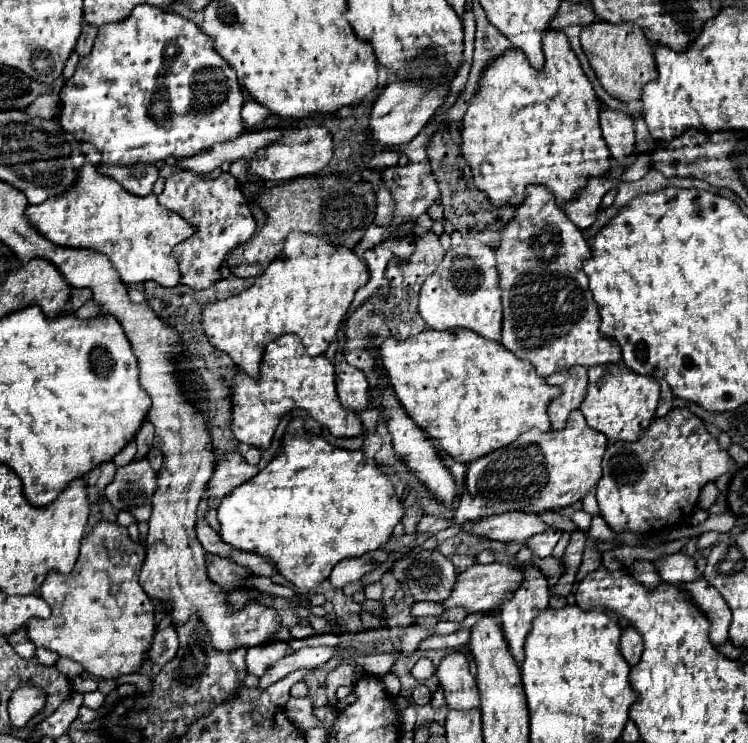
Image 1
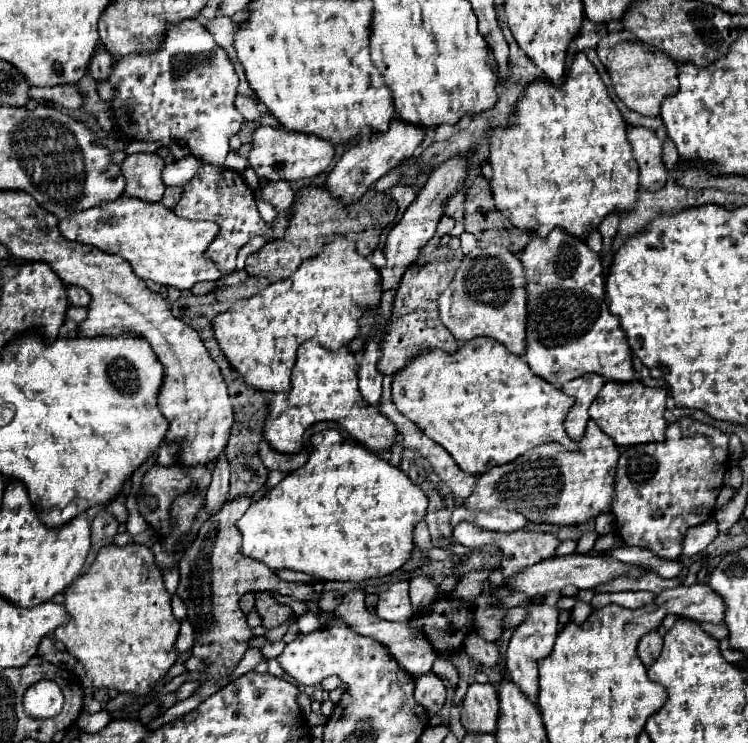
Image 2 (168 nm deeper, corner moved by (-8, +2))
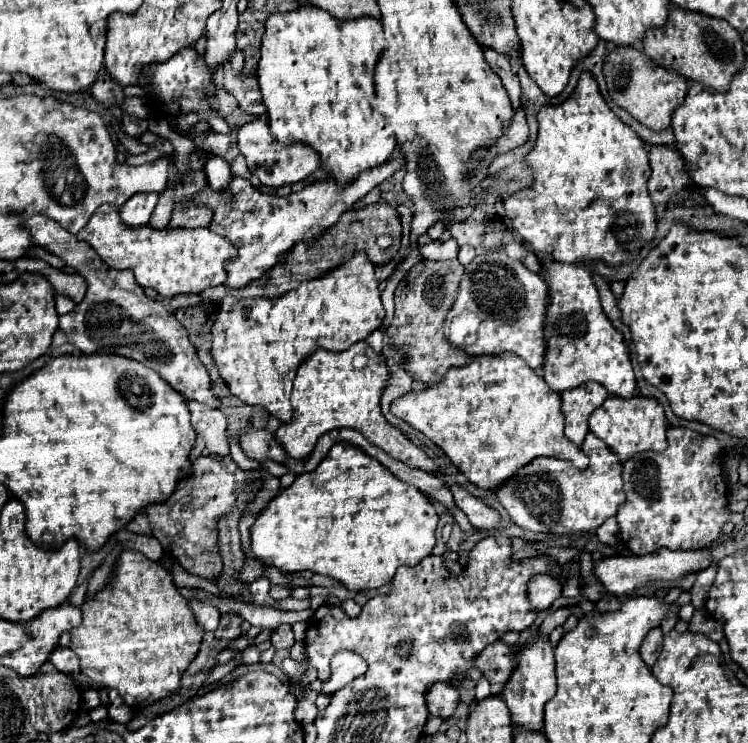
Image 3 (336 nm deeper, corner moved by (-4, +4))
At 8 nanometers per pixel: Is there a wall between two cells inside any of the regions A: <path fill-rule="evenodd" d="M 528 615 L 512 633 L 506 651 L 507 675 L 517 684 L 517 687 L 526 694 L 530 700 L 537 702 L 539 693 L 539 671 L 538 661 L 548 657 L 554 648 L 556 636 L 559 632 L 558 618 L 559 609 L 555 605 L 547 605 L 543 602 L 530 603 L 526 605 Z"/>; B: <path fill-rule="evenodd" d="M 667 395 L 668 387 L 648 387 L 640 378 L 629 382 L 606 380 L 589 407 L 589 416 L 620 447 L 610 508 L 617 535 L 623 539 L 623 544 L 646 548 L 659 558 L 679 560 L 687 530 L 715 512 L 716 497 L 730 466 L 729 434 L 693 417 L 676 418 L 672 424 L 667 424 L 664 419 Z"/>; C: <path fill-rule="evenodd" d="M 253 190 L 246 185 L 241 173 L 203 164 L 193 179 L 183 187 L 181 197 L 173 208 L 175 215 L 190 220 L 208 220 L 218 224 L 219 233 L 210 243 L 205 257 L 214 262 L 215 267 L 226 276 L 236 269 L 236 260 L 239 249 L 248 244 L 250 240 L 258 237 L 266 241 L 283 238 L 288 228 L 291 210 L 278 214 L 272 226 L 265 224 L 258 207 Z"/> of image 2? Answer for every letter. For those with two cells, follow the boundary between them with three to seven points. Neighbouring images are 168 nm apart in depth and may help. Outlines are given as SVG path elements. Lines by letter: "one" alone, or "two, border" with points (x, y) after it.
A: one
B: two, border (667, 424), (663, 440), (641, 442), (635, 445), (620, 447)
C: one

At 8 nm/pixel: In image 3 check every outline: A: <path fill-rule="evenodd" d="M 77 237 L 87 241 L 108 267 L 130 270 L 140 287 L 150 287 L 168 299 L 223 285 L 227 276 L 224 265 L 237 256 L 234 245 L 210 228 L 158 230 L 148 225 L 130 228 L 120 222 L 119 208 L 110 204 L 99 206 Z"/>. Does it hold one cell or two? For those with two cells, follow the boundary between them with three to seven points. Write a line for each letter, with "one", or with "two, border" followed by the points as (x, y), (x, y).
A: one

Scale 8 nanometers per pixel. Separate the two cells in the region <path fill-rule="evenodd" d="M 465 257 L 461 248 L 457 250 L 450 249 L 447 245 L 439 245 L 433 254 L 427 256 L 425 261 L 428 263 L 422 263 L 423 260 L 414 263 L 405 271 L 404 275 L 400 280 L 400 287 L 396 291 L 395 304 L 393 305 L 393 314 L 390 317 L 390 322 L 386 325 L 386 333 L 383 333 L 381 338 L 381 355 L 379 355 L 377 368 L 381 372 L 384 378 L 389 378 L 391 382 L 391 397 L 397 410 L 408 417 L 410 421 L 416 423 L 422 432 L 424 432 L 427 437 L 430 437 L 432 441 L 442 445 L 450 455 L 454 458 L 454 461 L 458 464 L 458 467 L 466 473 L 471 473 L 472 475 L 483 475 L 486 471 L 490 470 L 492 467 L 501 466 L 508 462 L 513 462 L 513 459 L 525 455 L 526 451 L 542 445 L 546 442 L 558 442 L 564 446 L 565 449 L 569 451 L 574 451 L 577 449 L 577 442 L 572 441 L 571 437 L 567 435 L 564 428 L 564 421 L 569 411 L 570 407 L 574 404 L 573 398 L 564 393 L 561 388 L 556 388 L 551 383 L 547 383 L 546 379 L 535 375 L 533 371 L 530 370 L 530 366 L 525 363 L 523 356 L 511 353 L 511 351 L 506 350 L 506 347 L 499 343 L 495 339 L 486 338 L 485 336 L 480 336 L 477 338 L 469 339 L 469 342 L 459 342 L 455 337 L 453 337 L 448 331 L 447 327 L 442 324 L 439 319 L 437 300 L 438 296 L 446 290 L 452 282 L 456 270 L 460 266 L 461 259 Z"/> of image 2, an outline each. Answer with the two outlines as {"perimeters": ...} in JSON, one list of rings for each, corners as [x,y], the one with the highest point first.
{"perimeters":[[[[439,245],[433,254],[414,263],[405,271],[396,291],[395,304],[390,322],[386,325],[386,333],[381,338],[381,355],[377,368],[384,378],[390,378],[395,371],[405,367],[410,358],[427,350],[442,350],[447,353],[456,351],[461,342],[457,341],[439,319],[437,300],[452,282],[461,259],[465,257],[461,248],[450,249],[447,245]]],[[[480,336],[463,342],[452,353],[427,350],[414,355],[405,367],[389,378],[391,397],[397,410],[416,423],[432,441],[442,445],[458,467],[472,475],[483,475],[492,467],[501,466],[525,455],[526,451],[546,442],[558,442],[569,451],[577,449],[564,428],[564,421],[573,398],[546,379],[535,375],[523,356],[511,353],[495,339]]]]}

